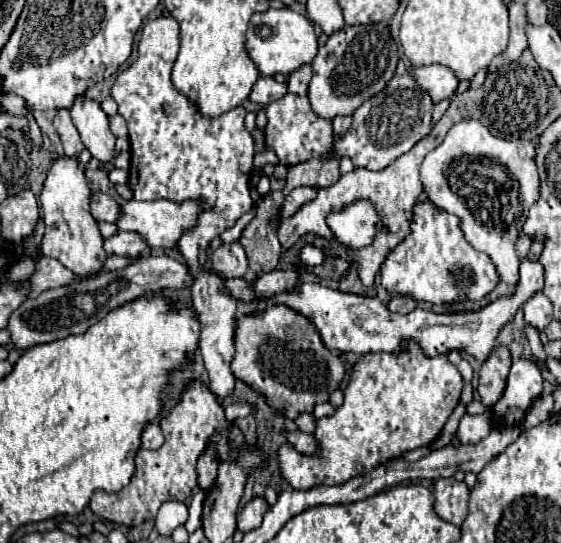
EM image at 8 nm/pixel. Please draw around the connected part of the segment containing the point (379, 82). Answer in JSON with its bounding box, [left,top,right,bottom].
[309,22,399,118]

